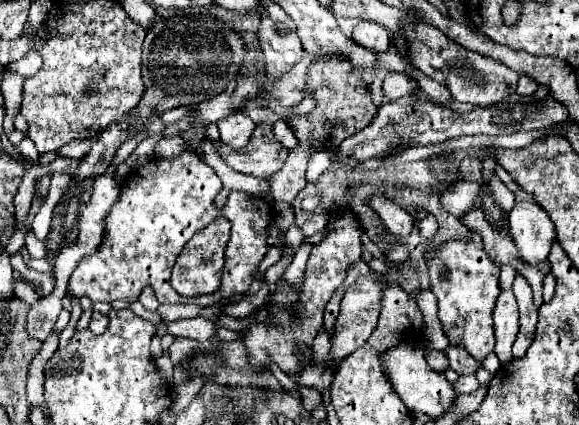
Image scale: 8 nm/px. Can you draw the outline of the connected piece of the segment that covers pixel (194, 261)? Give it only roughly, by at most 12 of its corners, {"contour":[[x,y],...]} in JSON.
{"contour":[[218,218],[184,246],[172,288],[220,288],[230,222]]}

